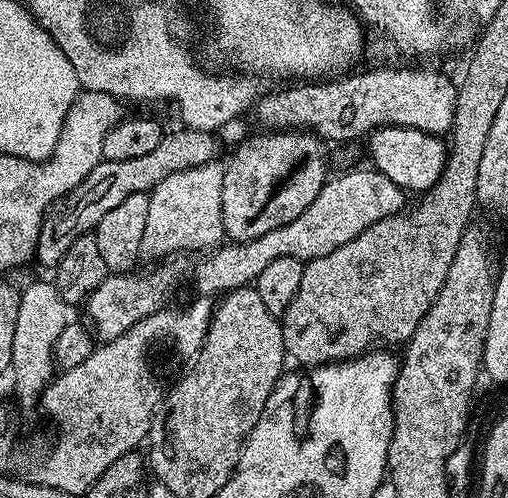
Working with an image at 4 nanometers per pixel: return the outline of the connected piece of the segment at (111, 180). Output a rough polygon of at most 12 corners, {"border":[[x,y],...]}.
{"border":[[169,130],[104,159],[44,216],[35,262],[54,269],[130,193],[217,158],[217,136]]}

